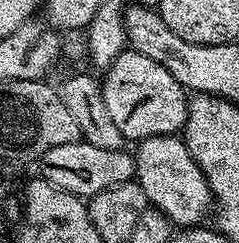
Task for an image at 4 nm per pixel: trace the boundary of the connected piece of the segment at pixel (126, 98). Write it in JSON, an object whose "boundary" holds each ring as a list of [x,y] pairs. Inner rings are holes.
{"boundary":[[[127,50],[105,69],[100,83],[108,114],[116,121],[123,141],[141,142],[153,136],[173,136],[186,127],[187,89],[182,87],[164,66],[144,58],[144,54]]]}

